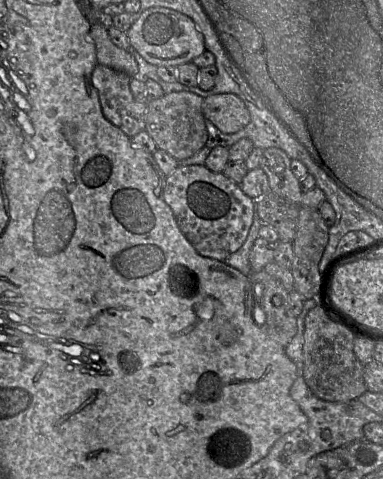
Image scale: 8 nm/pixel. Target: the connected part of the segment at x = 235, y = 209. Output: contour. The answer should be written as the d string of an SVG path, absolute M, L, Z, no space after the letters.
M204 165L178 166L173 173L165 178L163 198L172 210L180 230L195 250L201 256L218 261L224 261L243 245L256 217L256 201L249 198L238 184L224 174L213 173Z

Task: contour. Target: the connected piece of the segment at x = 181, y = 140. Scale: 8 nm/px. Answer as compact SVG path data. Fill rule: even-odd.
M171 92L147 101L145 131L157 148L166 151L177 161L187 159L201 150L208 140L206 119L202 111L204 98L191 92Z

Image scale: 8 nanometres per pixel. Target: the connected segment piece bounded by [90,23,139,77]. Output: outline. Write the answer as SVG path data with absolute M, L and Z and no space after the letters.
M97 23L91 24L90 34L95 43L98 64L123 72L130 77L138 75L138 64L133 52L116 46L110 40L104 26Z

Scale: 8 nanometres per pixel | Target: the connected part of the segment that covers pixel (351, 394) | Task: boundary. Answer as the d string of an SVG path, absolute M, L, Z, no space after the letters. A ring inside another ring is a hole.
M313 307L304 320L304 379L311 392L330 402L349 402L358 399L367 391L364 381L364 365L354 354L354 339L358 338L349 329L336 324L320 308Z

